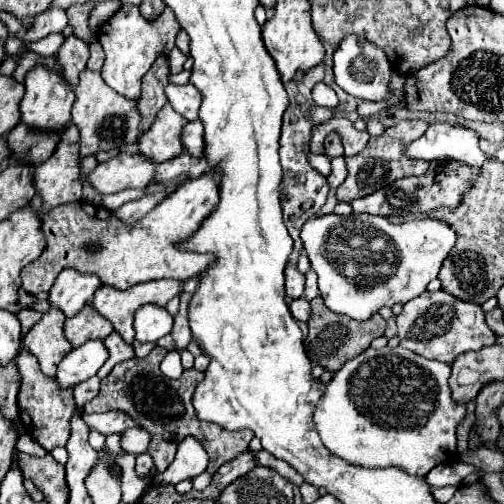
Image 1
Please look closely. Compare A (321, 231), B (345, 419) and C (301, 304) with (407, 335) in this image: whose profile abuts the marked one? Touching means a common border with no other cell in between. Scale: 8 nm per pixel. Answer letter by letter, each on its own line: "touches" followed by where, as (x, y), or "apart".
A: touches (414, 297)
B: touches (423, 356)
C: apart

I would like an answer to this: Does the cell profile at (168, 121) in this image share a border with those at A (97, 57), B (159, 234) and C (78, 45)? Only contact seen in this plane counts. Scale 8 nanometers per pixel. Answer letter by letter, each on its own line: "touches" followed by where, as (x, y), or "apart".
A: apart
B: apart
C: apart

